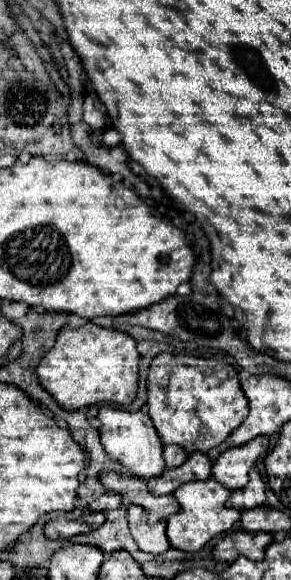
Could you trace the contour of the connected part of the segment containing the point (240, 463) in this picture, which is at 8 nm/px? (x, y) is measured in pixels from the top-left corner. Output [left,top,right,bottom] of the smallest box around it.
[212,437,270,491]

